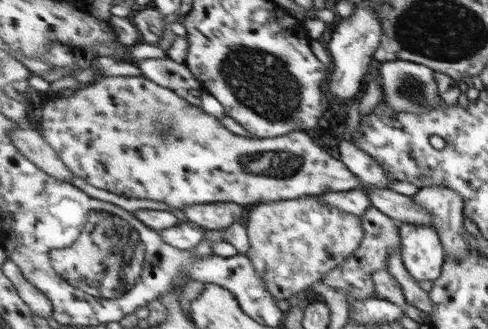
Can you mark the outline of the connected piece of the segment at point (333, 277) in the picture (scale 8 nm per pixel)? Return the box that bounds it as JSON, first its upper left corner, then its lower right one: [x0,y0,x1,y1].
[323,206,402,300]

